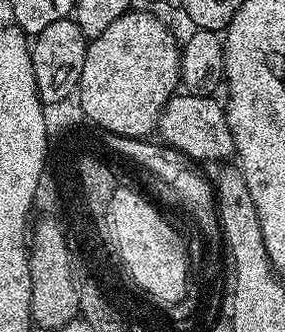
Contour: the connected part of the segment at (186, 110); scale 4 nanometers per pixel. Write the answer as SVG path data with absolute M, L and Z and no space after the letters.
M178 92L170 98L163 108L161 118L157 121L156 133L160 141L167 146L178 149L192 160L197 162L221 162L224 158L232 159L233 137L231 128L227 124L224 105L217 98L195 95L188 92Z

